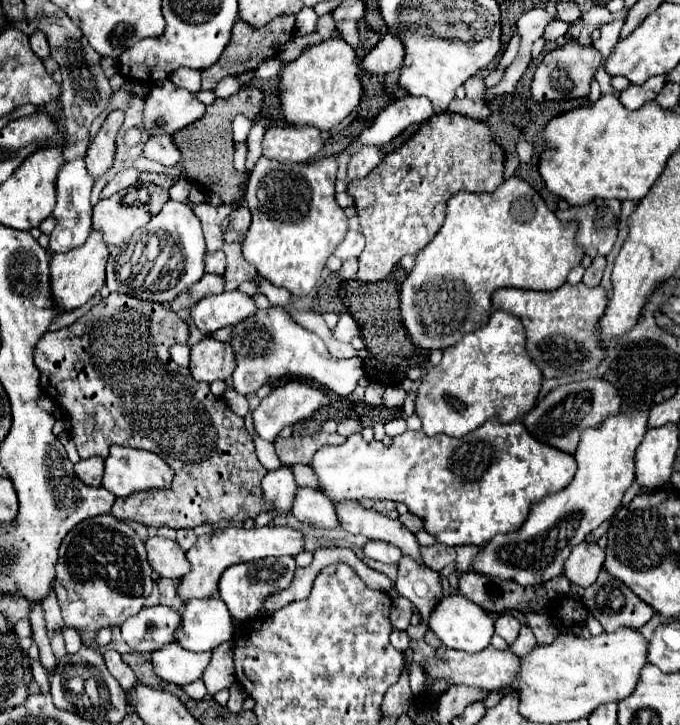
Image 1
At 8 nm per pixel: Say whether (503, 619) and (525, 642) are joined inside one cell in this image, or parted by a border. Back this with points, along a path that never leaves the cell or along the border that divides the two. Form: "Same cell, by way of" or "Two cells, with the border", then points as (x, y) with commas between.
Two cells, with the border (509, 647), (512, 647), (512, 644), (516, 641), (516, 638), (519, 636), (519, 631), (523, 626)

